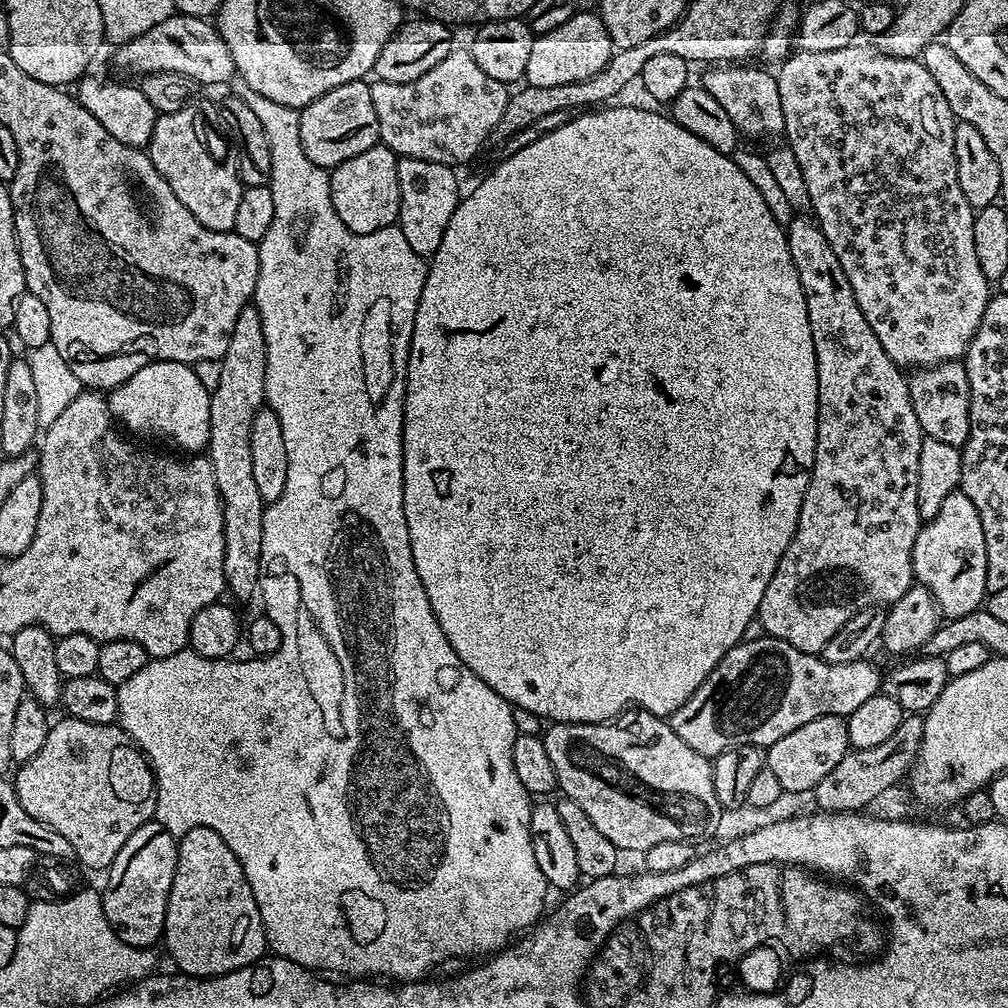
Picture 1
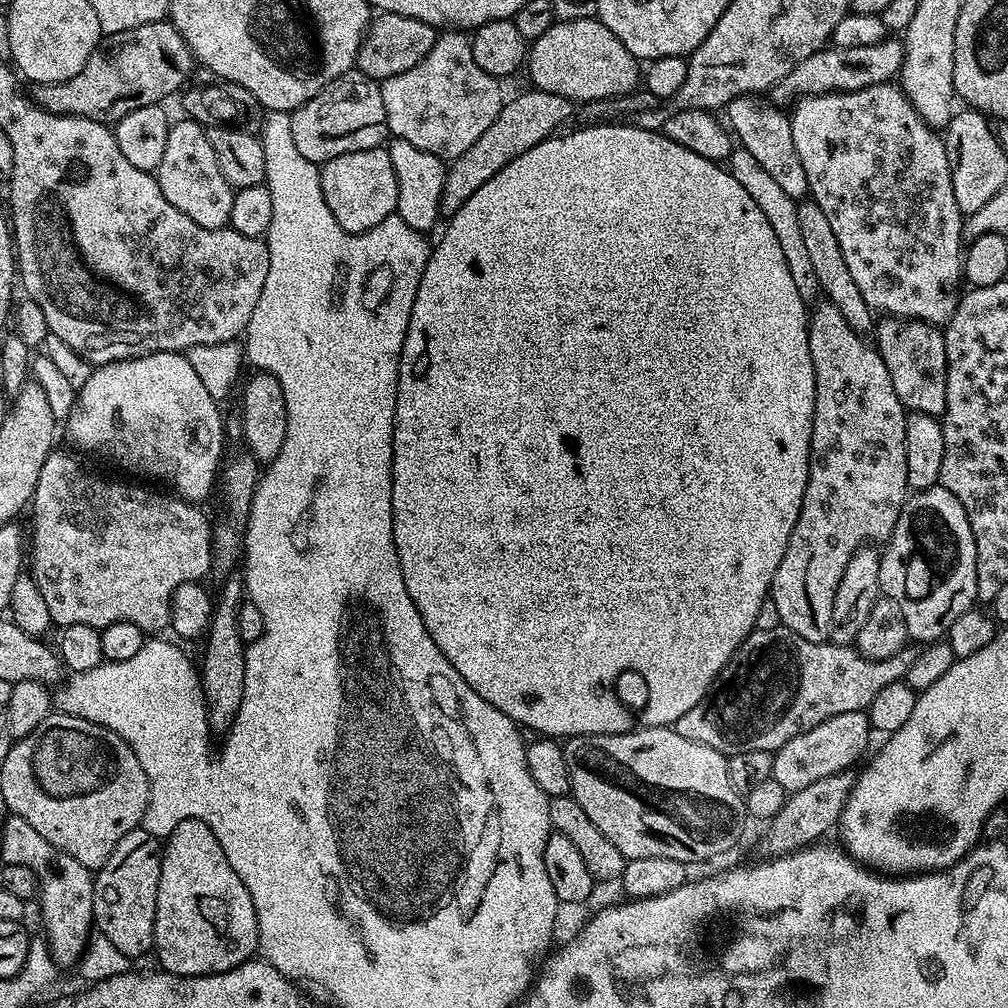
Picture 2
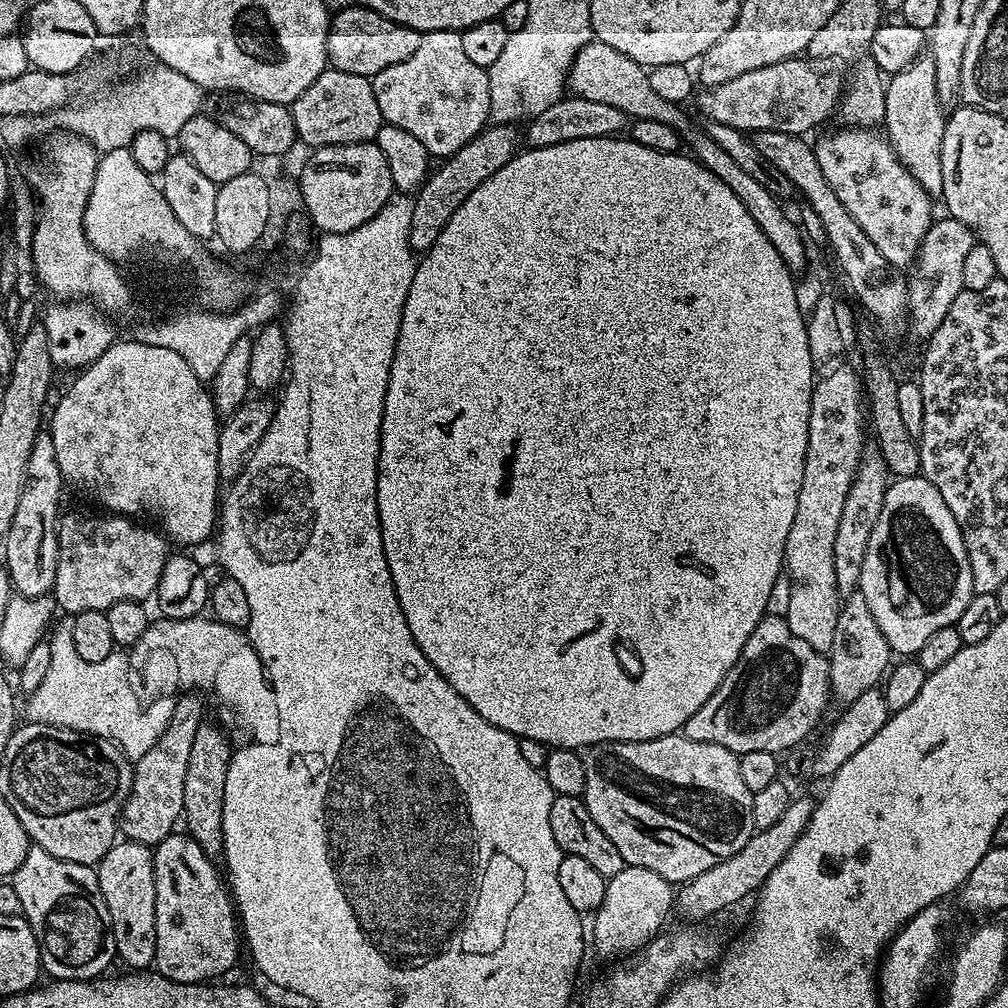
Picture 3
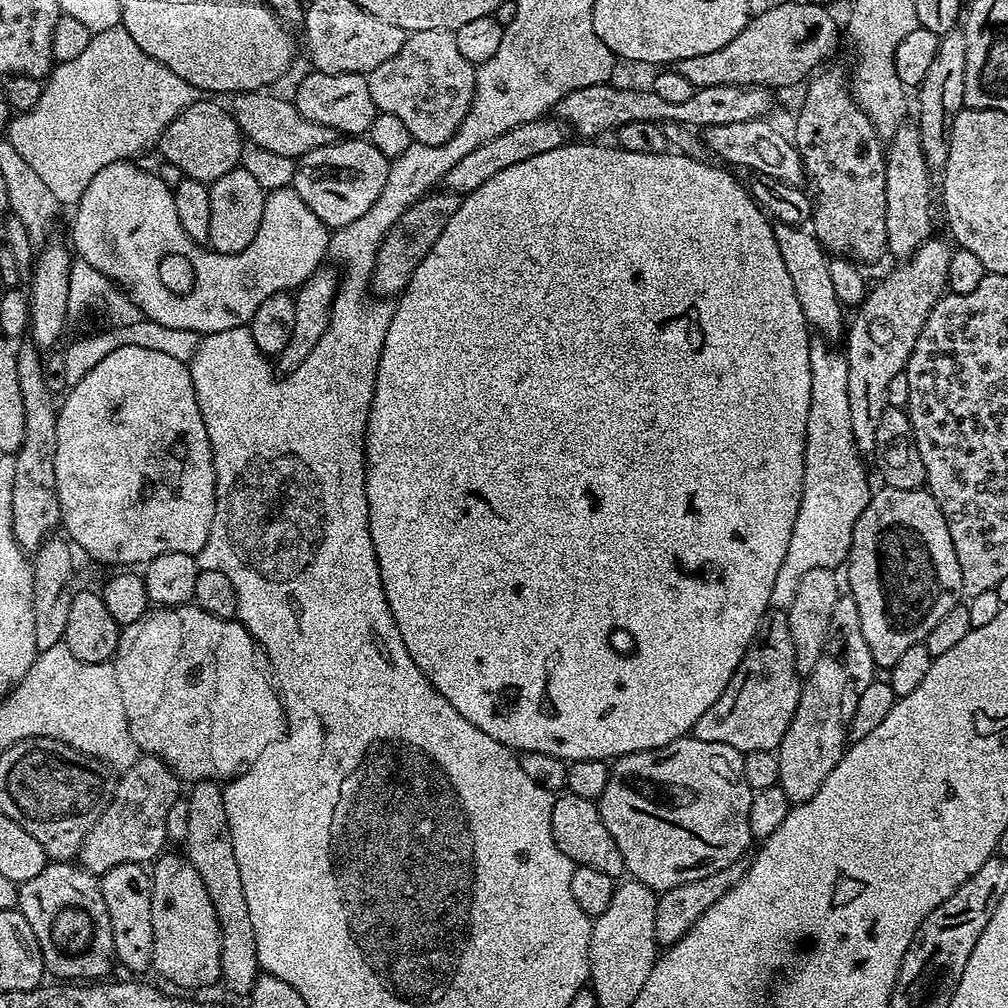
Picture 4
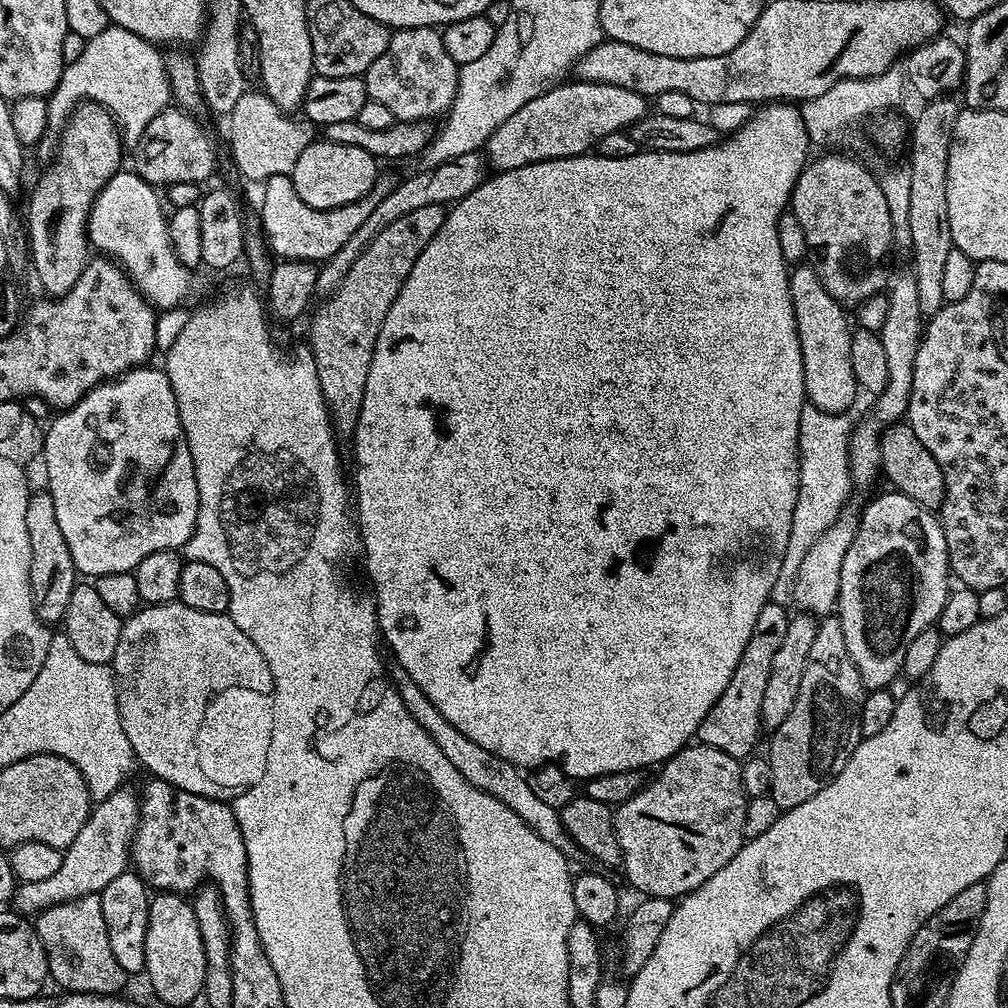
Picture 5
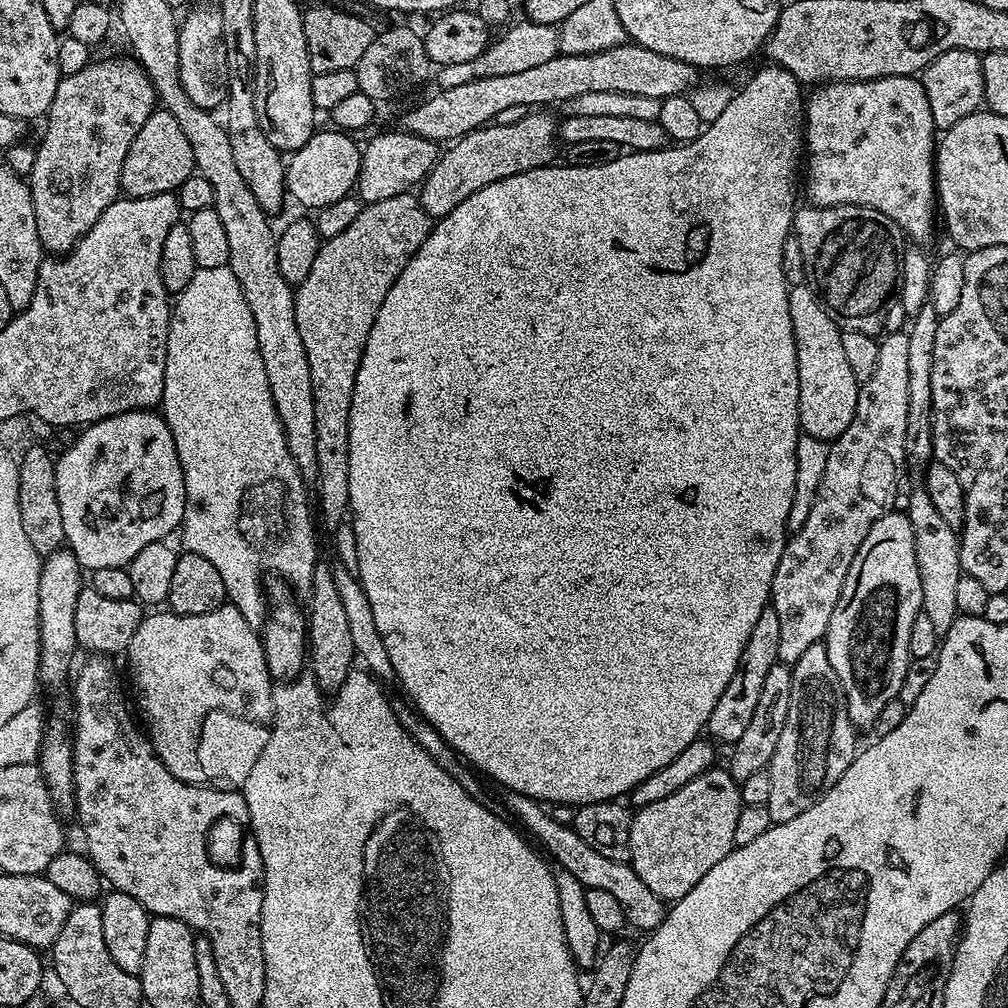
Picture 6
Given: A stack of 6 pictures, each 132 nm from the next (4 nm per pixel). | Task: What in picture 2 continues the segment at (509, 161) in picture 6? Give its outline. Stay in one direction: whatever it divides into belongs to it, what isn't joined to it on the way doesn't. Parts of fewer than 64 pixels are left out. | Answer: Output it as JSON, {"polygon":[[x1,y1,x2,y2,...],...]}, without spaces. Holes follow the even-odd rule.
{"polygon":[[886,38,874,46,825,46,819,52,810,54,810,58,798,62,798,66,794,66,794,70,790,70,790,74,786,74,786,78,782,78,771,89,770,96,773,96,771,99,777,105,788,106,801,96,821,96,824,92,853,92,866,86,887,84,899,77,903,61,904,42,900,38]]}

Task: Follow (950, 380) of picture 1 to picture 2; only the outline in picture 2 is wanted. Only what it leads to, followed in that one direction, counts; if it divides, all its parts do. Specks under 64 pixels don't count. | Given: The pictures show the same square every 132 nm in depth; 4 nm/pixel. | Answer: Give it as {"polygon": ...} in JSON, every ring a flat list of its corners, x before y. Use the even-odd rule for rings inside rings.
{"polygon":[[884,318,875,325,874,347,880,351,882,362,886,362,886,370,890,370,890,382,894,386,894,394,904,404,908,412,921,412,940,418,946,406,946,342,944,333,939,327,919,322,909,322,899,318]]}

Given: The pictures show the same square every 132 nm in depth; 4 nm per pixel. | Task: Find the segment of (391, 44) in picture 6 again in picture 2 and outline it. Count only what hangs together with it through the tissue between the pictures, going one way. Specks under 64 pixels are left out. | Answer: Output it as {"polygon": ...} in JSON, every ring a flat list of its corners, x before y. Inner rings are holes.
{"polygon":[[444,30,437,35,434,46,418,66,405,70,402,74,394,74,394,78,380,84,382,106,386,106,386,122,389,133,397,140,405,140,418,150,426,150,440,157,445,162,456,160,490,127,490,122,498,118,500,107,506,99,500,93,501,81,497,77,486,74,478,62,474,62,474,50,471,39,460,30]]}

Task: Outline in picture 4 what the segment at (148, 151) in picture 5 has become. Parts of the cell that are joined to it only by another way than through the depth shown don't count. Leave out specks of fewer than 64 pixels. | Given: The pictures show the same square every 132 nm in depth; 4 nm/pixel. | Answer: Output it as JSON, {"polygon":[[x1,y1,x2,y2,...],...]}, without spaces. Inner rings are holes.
{"polygon":[[200,98,195,104,182,110,182,114,178,114,178,118,174,118,170,126,166,126,166,130,158,141,158,149,160,148,161,154,164,155,163,163,178,166,178,170,182,170,185,178,201,180,207,185,222,178,222,174,230,174,230,170,234,170,241,163,241,155,246,148,245,141,240,135,240,127,236,124,236,119,232,117,231,111,225,105,223,108,222,105,215,104,212,100,215,99]]}

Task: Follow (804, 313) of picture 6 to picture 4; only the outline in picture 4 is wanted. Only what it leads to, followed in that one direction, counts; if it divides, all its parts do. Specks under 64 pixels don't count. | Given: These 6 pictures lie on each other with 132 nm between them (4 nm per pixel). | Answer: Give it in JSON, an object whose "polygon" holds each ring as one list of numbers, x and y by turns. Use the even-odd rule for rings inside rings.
{"polygon":[[776,224,772,233,778,242,778,254,782,254,782,262,786,262,786,274,790,274,790,282,794,282,794,294,798,298,798,306,802,306,804,319,821,337,834,342,842,336,846,328,845,309,838,295,834,294,833,280,829,273,829,253,807,227,786,226]]}

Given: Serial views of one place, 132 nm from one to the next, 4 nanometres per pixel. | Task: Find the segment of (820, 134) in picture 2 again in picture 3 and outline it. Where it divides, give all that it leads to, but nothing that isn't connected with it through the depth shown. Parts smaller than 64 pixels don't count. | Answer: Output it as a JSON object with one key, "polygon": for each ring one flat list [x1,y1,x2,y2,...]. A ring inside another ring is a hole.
{"polygon":[[840,126,837,132,822,137,818,142,815,141,814,147,823,177,829,182,830,189,834,190,842,206,850,210,850,218,854,218,854,222,862,226,866,238,870,238,870,242,878,246,878,254,882,254,882,258,886,258,888,264,897,270,907,269,915,261,922,246,922,238,926,238,926,232,932,225,934,200,926,190,922,190,922,186,918,186,914,174,910,174,910,170,902,166,887,135,876,128]]}

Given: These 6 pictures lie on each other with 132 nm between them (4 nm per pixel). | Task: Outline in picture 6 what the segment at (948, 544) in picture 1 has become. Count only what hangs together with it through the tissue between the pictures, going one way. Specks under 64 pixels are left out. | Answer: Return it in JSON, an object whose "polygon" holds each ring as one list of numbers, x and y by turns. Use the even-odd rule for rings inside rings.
{"polygon":[[893,510,878,518,874,526,870,526,870,534,866,534,862,546,858,546,858,554,854,554,854,562,850,562,850,570,842,586,838,606,834,606,834,614,830,614,828,623,826,643,830,666,834,666,834,674,838,674,842,682,844,697,848,699,848,713,857,729,871,729,878,714,882,714,882,706,901,695,904,679,908,676,908,664,910,665,910,630,914,630,914,618,920,613,921,606,922,578,918,578,914,530,907,514]]}

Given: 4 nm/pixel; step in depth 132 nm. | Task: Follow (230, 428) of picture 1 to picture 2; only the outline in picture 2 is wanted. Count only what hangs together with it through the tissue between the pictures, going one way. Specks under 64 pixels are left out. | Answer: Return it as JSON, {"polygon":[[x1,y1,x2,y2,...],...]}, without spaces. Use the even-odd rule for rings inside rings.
{"polygon":[[232,574,220,588,220,596,215,597,212,611,212,622,206,632,208,645,204,648,204,665,199,665,200,687,204,689,203,707,206,709,208,727,213,733,227,733,231,728,238,710,242,706,244,679,246,678,246,662,244,661,245,643,238,634,238,610,245,603,246,589,243,579]]}

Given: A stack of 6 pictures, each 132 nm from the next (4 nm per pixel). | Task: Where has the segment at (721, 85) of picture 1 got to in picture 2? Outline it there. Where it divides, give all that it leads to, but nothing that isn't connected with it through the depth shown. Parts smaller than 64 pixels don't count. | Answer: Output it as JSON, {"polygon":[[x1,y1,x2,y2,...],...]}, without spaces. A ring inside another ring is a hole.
{"polygon":[[760,94,734,98,726,109,727,127,738,141,739,147,748,150,751,157,755,157,755,161,775,179,780,189,799,202,809,195,809,190,802,158,798,158,798,150,794,146,789,113,771,103,764,104,764,99]]}

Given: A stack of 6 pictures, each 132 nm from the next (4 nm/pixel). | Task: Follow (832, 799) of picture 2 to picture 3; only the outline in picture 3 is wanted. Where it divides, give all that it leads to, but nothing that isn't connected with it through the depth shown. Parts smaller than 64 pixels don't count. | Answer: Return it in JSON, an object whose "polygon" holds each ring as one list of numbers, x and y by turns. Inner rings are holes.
{"polygon":[[797,795,786,810,786,814,782,814,782,818,774,822,774,826,753,831,750,842,746,842,746,846,742,846,738,854,730,854,730,858,718,862,718,866,710,866,710,870,698,874,698,878,679,885,675,893,675,911,677,913,680,911,688,922,708,920,711,916,718,915,723,908,732,908,739,900,759,893,760,887,764,885,774,866,778,866,782,858,786,858,790,846,794,846,794,842,798,842,798,838,806,830,813,807,814,800,808,796]]}

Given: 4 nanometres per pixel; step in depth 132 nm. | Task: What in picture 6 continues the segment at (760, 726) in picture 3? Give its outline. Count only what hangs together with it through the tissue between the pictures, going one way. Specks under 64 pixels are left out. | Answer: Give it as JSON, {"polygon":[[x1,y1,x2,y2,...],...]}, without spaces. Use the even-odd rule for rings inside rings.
{"polygon":[[770,606,766,607,762,610,762,614,758,614,754,630,750,630,750,638,742,650,742,658,738,658,738,670,734,670,734,678,730,678,726,690,722,690,722,698,718,698,718,703,708,719,706,732,713,741,721,740,725,746,731,746,738,742,738,738,742,738,755,708,758,707,758,698,762,695,766,673,769,672,770,666,774,666,780,659,778,637,778,614,774,614]]}

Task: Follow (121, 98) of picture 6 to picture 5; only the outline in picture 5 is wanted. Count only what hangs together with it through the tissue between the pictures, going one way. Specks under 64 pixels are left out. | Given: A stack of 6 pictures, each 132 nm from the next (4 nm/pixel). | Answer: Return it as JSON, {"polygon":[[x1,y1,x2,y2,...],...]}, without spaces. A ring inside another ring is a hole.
{"polygon":[[91,102,77,104,66,126,59,132,58,143,50,160,52,165,41,174,40,181,32,188,32,198,28,202,28,224,26,220,30,268,31,271,36,271,36,280,48,291,45,293,49,297,65,296,74,286,74,282,82,278,82,270,90,259,88,242,90,210,102,186,106,186,106,182,110,182,110,178,114,178,114,174,121,171,120,155,124,151,126,148,120,139,116,119,110,116,101,104]]}

